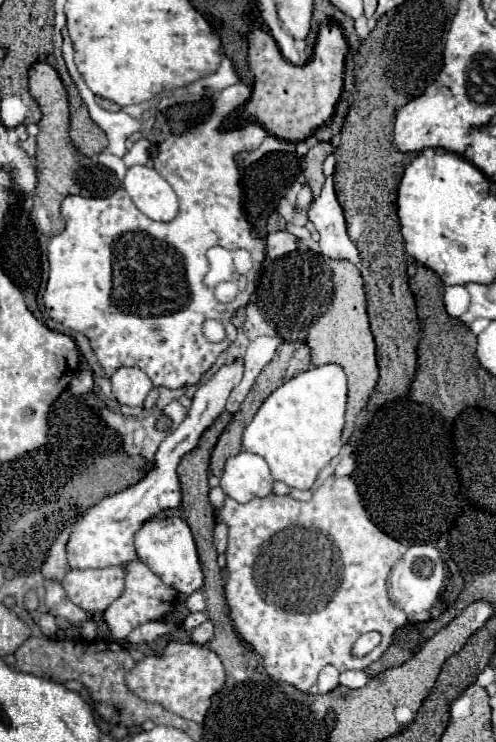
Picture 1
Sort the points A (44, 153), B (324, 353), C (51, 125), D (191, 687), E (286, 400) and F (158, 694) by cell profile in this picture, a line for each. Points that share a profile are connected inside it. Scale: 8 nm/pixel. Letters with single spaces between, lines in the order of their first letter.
A C
B
D F
E

